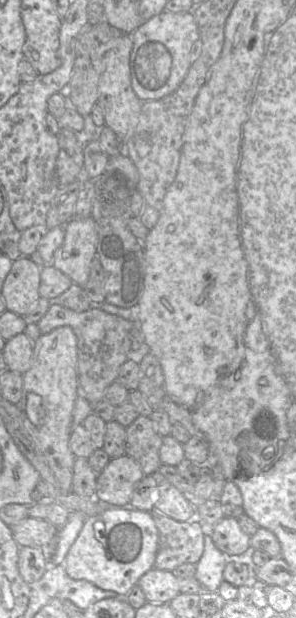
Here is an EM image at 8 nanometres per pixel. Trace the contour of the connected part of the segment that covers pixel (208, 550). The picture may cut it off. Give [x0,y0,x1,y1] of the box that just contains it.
[195,534,229,592]

